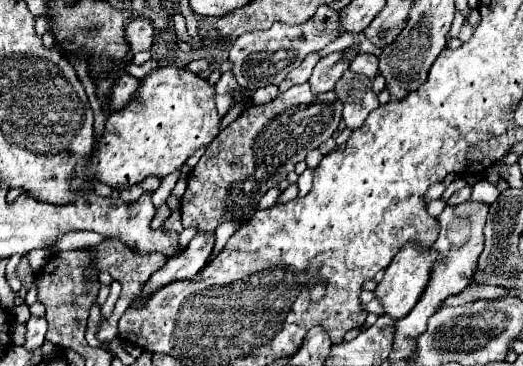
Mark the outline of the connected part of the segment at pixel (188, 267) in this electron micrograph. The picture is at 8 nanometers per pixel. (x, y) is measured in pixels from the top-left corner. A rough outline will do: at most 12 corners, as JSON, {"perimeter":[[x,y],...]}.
{"perimeter":[[197,233],[179,257],[151,275],[131,307],[143,305],[155,289],[195,277],[215,245]]}

